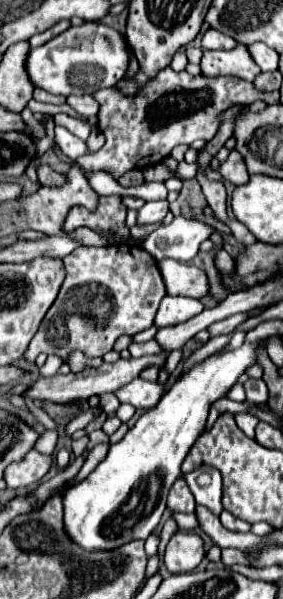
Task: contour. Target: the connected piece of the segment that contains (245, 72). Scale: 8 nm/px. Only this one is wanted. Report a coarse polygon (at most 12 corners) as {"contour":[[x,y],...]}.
{"contour":[[244,45],[204,51],[204,77],[236,75],[254,81],[260,67]]}

